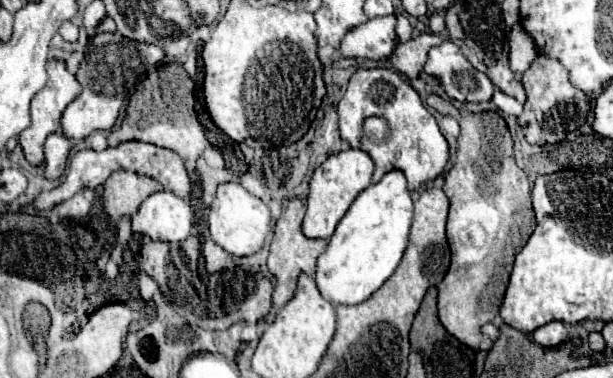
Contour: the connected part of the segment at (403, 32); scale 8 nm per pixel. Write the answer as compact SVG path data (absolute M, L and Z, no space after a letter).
M398 16L398 24L396 24L396 34L400 42L406 42L412 36L412 26L408 22L406 16Z

